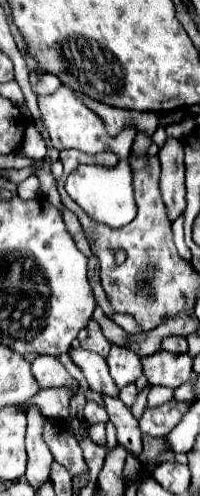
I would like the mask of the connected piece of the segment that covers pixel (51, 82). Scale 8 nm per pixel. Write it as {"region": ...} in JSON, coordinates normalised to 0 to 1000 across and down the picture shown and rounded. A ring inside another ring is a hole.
{"region":[[[215,145],[215,149],[195,153],[185,169],[175,169],[175,185],[185,185],[195,194],[225,194],[225,190],[265,190],[295,173],[305,173],[305,165],[295,165],[285,153]]]}

